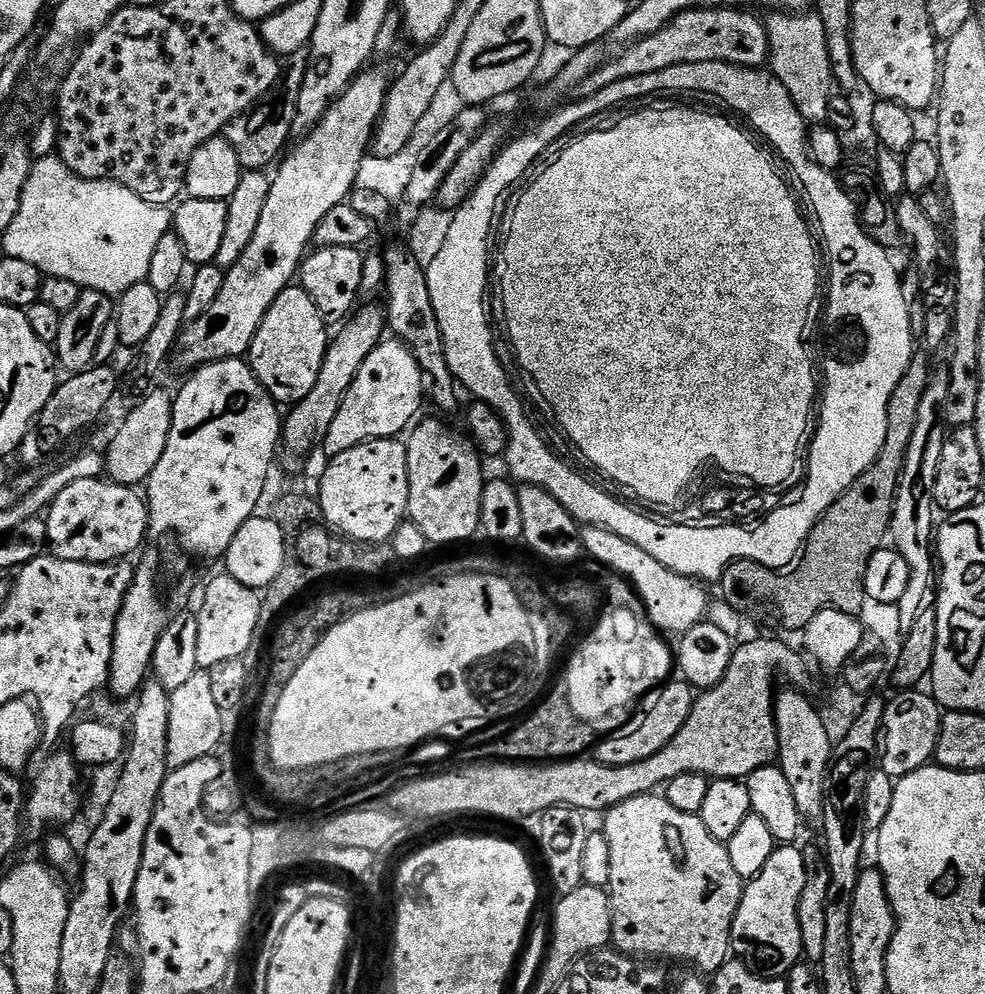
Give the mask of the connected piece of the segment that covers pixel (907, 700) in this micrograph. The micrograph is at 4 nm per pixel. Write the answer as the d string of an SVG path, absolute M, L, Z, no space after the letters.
M904 690L885 705L881 732L880 768L892 779L900 779L908 773L925 767L936 753L940 737L942 709L931 693L922 690Z

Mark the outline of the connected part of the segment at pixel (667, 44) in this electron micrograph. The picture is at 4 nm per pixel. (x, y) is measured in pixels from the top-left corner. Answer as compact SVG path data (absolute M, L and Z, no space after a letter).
M691 8L679 14L654 34L635 40L623 50L617 51L613 60L605 59L578 86L581 97L593 96L614 82L626 78L638 78L642 74L658 74L658 70L670 70L670 66L697 64L698 62L722 62L736 64L740 68L763 69L769 63L768 34L765 21L752 12L740 8Z

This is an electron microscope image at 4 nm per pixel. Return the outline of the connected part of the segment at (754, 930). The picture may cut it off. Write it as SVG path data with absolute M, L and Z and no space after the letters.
M777 846L770 854L770 862L747 881L732 923L732 952L747 961L753 972L784 978L795 964L801 963L803 942L798 904L806 880L803 851L796 846Z

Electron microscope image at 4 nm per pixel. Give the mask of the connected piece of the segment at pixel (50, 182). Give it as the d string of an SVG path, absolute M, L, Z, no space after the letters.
M53 154L42 158L33 163L30 170L30 178L26 178L26 190L22 190L22 202L18 206L18 214L14 214L14 222L10 222L10 230L2 238L4 256L10 258L22 258L22 262L30 262L30 266L38 266L38 270L44 276L53 276L54 278L66 278L69 282L74 282L82 290L90 292L101 292L107 296L118 298L130 286L143 284L150 274L150 258L154 255L154 249L157 248L158 242L173 227L174 216L167 207L157 206L138 198L130 190L126 190L120 184L113 184L111 180L84 180L81 176L75 176L66 165L60 161L59 155Z

